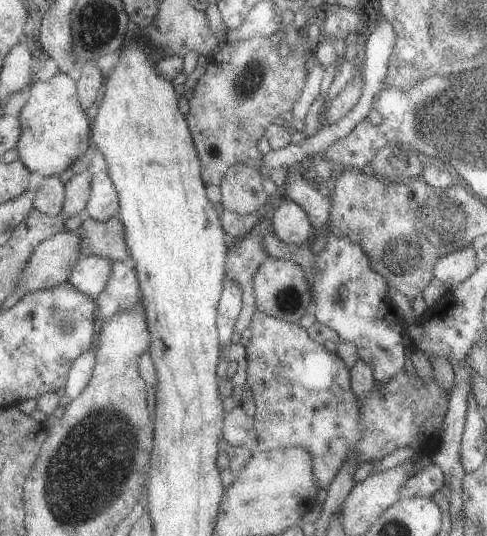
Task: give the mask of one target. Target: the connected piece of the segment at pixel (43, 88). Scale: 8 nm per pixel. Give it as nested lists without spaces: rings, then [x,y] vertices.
[[[59,72],[47,80],[35,80],[29,86],[29,100],[19,112],[21,136],[17,140],[19,162],[39,176],[61,176],[65,168],[71,168],[81,156],[89,152],[89,134],[91,126],[85,118],[83,108],[77,102],[77,86],[75,80],[67,74]]]

